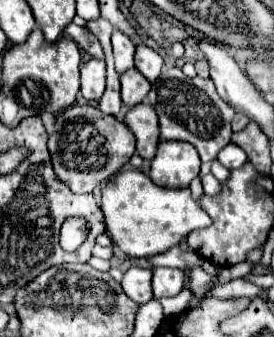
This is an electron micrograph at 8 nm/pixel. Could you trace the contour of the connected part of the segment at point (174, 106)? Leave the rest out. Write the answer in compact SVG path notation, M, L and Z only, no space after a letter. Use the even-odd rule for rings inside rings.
M171 67L163 69L159 79L153 83L147 99L149 105L157 111L159 125L161 125L161 139L179 139L189 141L193 147L197 147L199 157L203 163L213 161L217 153L231 141L231 121L233 121L233 109L217 95L215 85L211 79L201 77L185 77L181 69ZM181 93L201 93L201 99L191 99L181 105Z

